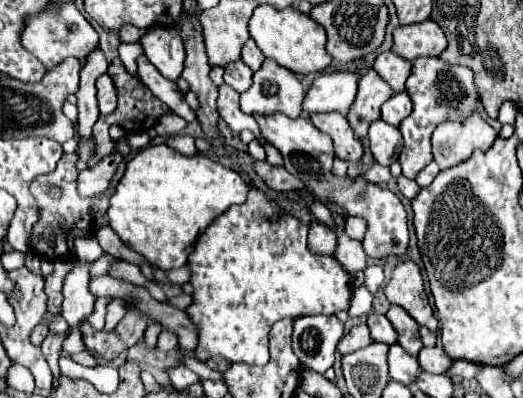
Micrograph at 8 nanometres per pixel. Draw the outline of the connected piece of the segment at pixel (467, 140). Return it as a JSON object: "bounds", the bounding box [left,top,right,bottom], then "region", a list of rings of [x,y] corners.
{"bounds":[432,112,498,168],"region":[[[476,112],[464,120],[446,120],[432,134],[432,154],[440,168],[460,164],[474,148],[486,150],[498,132]]]}

